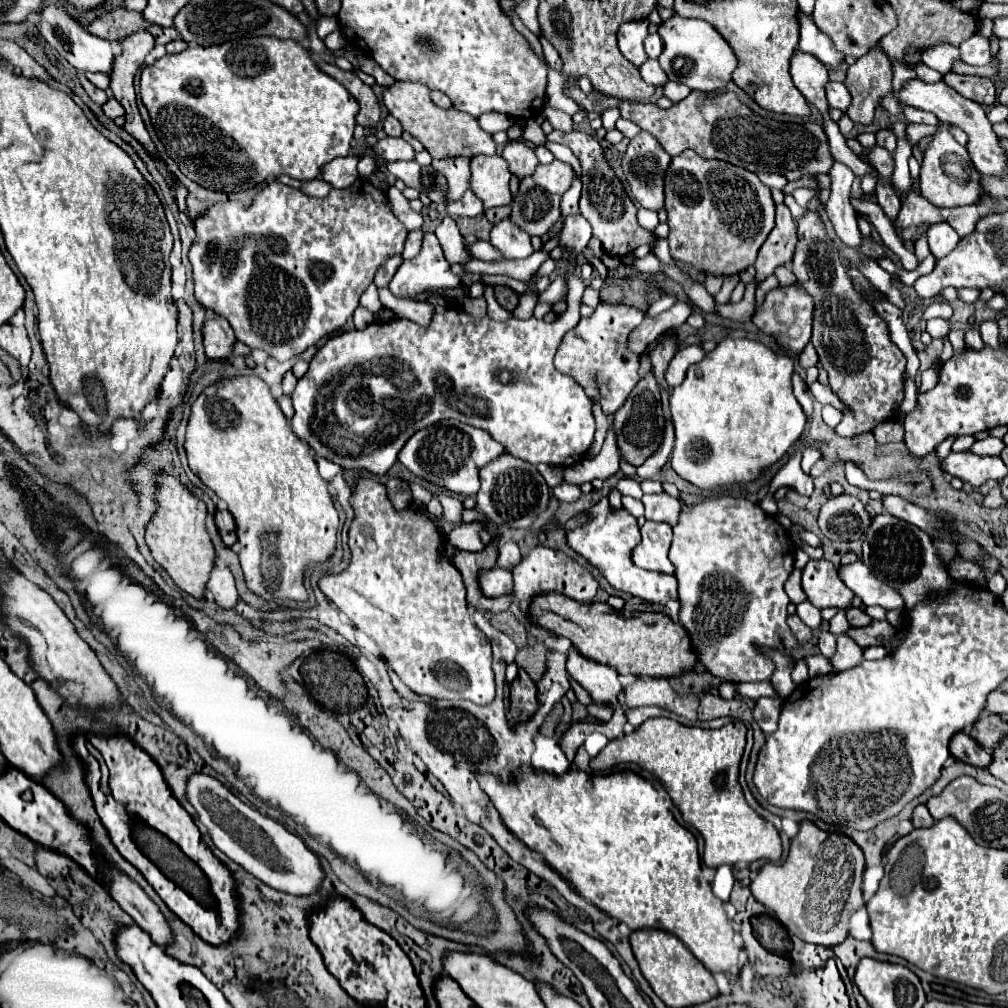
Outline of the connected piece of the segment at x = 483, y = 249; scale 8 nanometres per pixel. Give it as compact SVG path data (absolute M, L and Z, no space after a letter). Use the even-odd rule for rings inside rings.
M478 240L476 244L468 246L468 250L470 250L470 254L472 254L474 258L478 258L478 260L498 260L498 258L500 258L500 252L498 252L490 242Z

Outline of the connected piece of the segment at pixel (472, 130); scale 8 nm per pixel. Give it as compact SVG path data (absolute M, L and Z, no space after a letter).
M398 80L384 90L382 100L388 112L402 124L402 128L410 132L416 140L420 140L422 146L430 152L430 156L436 160L458 158L458 156L472 160L474 156L480 156L480 154L496 154L496 142L492 134L484 132L474 116L454 108L448 108L448 110L438 108L432 102L430 90L424 84Z

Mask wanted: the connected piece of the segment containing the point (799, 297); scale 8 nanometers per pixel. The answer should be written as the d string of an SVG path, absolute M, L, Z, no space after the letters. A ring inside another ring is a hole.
M802 284L792 286L778 286L766 294L764 304L756 310L752 322L764 332L778 340L778 344L784 350L790 352L802 352L804 346L810 342L812 336L812 316L814 316L814 300L808 296L808 292L802 288Z

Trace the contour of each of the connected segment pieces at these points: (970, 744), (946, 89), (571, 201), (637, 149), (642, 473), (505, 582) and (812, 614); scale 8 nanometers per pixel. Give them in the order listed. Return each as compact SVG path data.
M958 732L950 740L950 752L956 760L962 760L962 762L976 766L976 768L988 768L990 760L992 760L992 756L986 754L984 748L964 732Z
M912 78L908 80L902 88L900 88L900 100L906 106L914 106L918 110L926 110L926 112L934 112L938 116L938 120L944 122L952 122L958 124L958 128L962 128L968 134L968 154L972 164L976 166L976 170L980 174L1002 174L1004 166L1006 166L1006 154L998 144L998 136L992 132L992 124L986 118L984 108L978 102L966 100L964 96L960 96L958 92L954 92L950 86L946 86L942 80L940 82L922 82L920 78Z
M574 176L574 184L570 186L570 190L564 194L562 198L562 212L564 216L570 214L578 214L578 200L580 200L580 176Z
M648 132L630 140L622 158L626 180L640 206L660 210L664 206L664 174L672 156Z
M666 420L666 430L664 430L664 442L660 444L660 448L642 464L638 466L638 476L640 478L654 478L660 468L666 464L670 452L672 452L672 444L674 444L674 430L672 430L672 422Z
M502 568L484 570L484 572L480 572L478 582L480 582L480 590L486 598L500 598L500 596L514 594L512 572L508 572L508 570L502 570Z
M808 600L806 602L800 602L796 606L796 614L802 618L804 624L808 624L810 628L820 628L820 622L822 622L822 616L820 616L820 610L816 606L812 606Z

